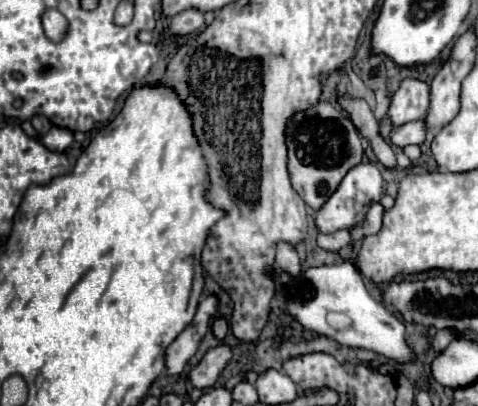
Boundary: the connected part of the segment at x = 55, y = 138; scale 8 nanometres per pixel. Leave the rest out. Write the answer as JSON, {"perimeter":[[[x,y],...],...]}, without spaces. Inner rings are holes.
{"perimeter":[[[53,126],[53,128],[43,136],[43,144],[49,146],[49,150],[53,150],[53,152],[65,152],[73,140],[73,132],[61,130],[61,128],[57,128],[57,126]]]}

